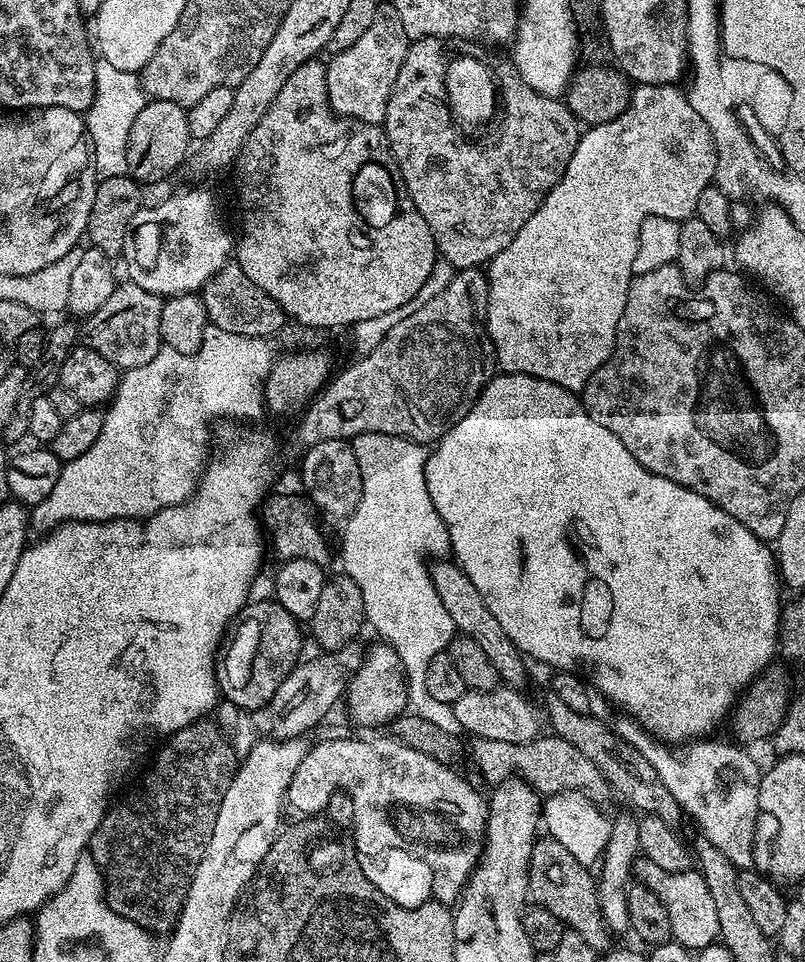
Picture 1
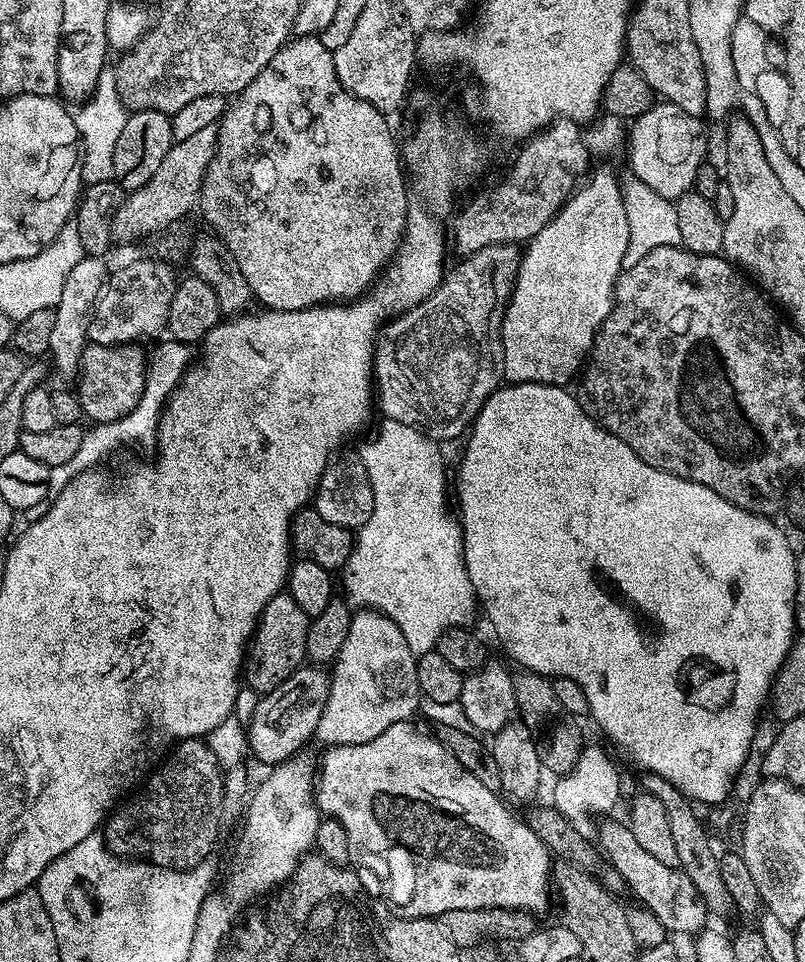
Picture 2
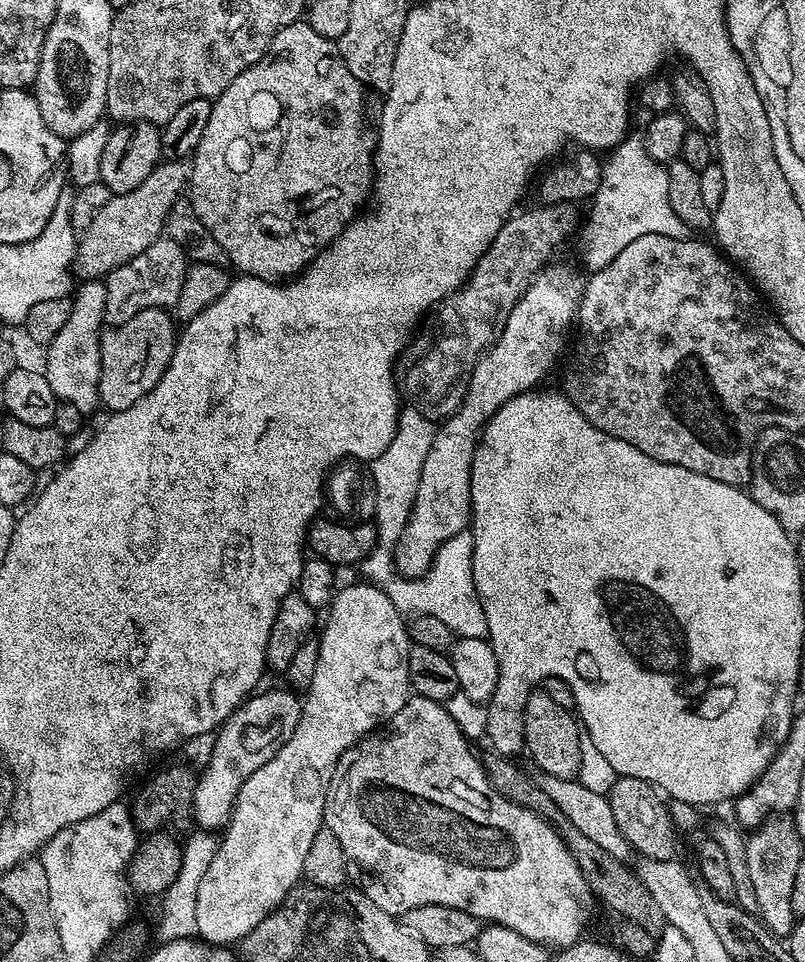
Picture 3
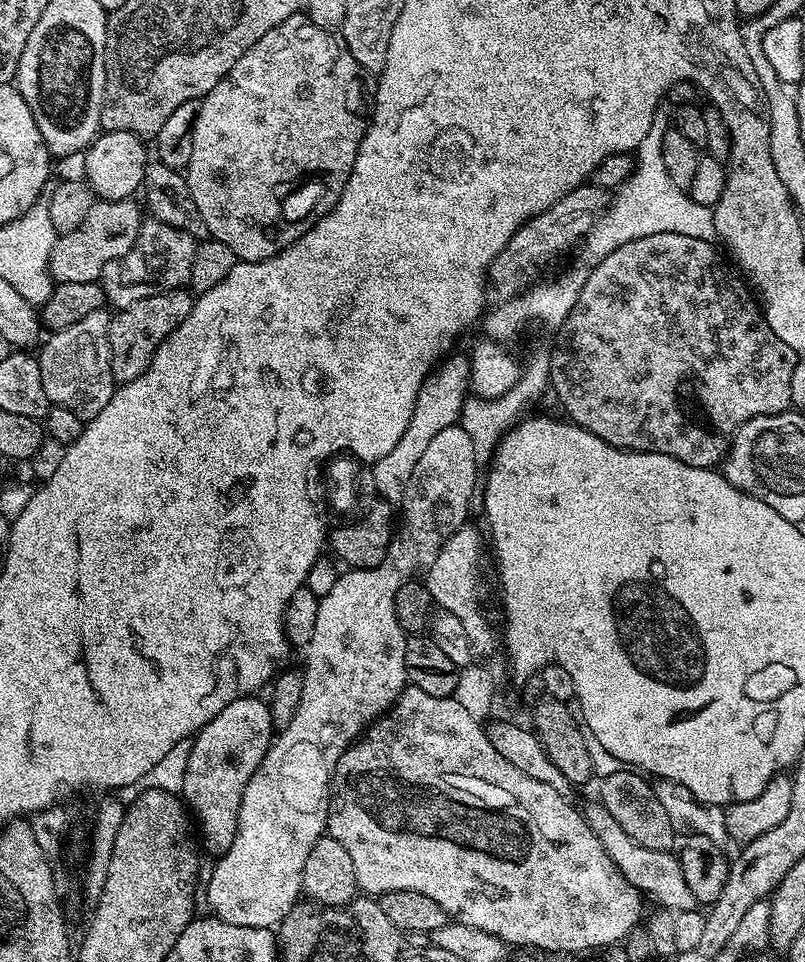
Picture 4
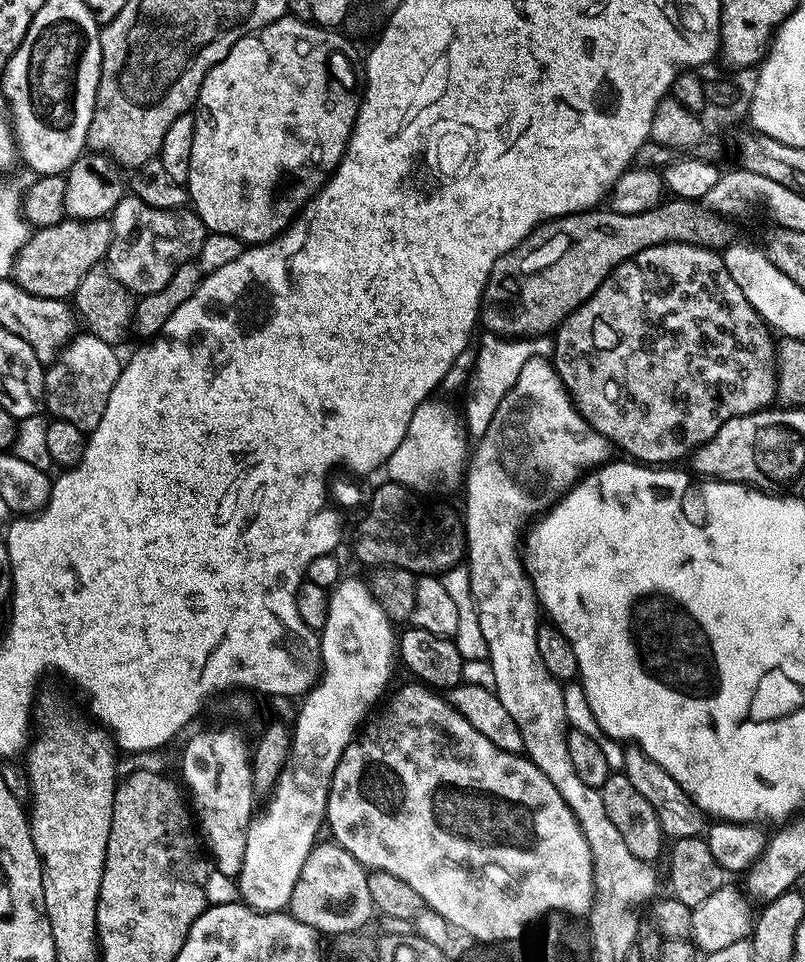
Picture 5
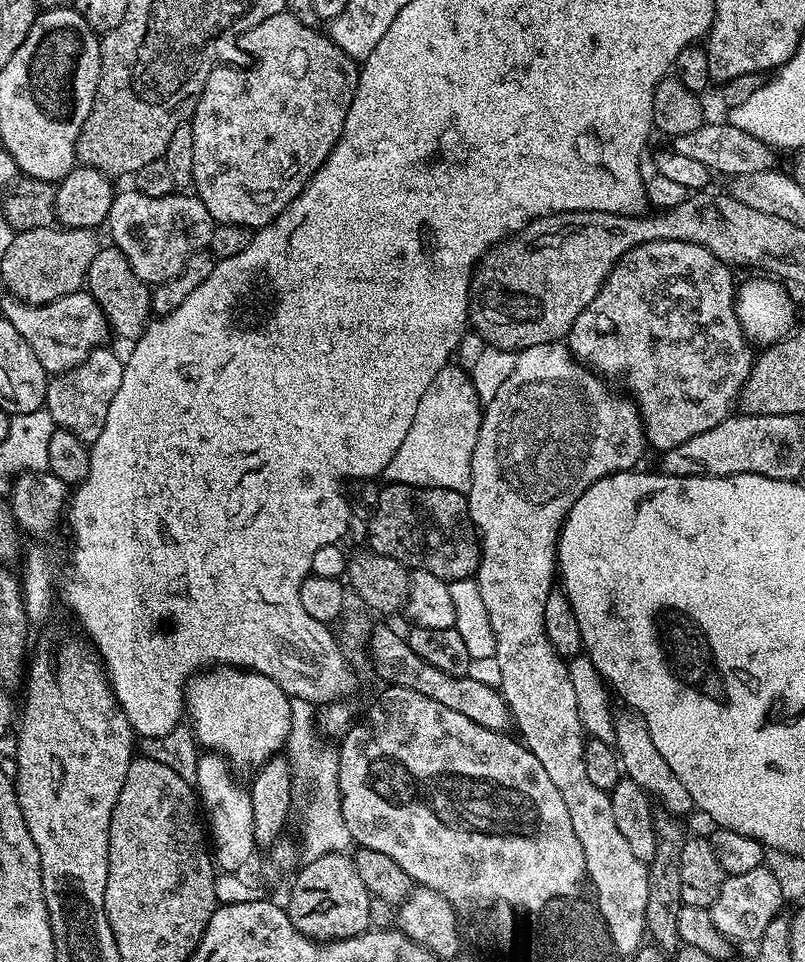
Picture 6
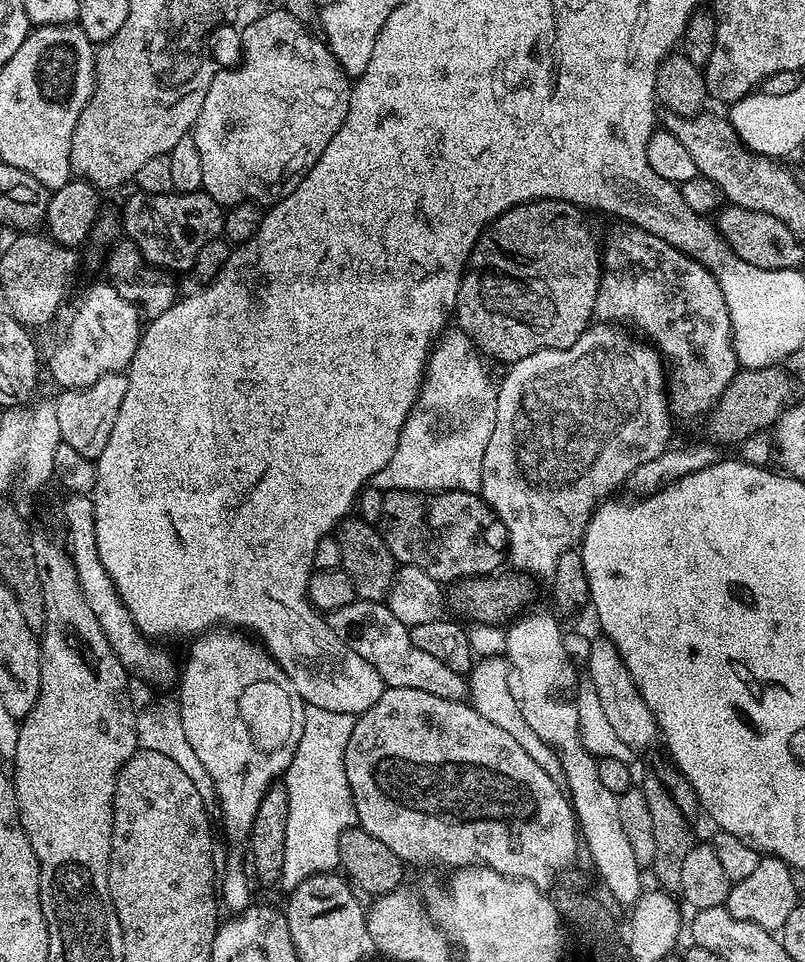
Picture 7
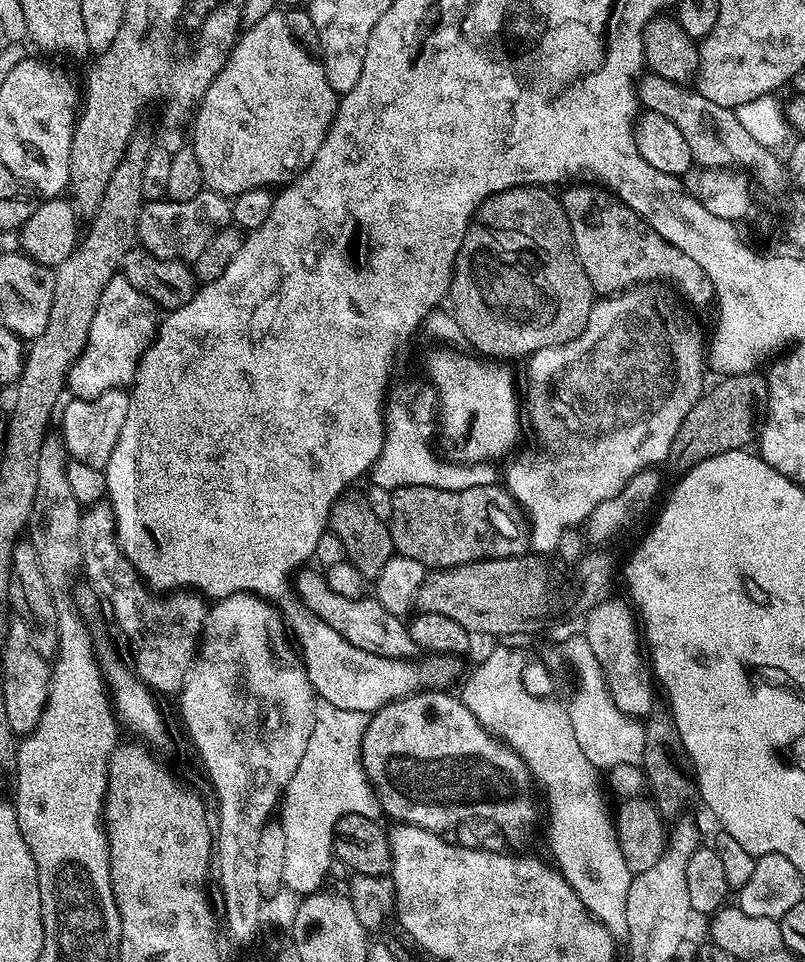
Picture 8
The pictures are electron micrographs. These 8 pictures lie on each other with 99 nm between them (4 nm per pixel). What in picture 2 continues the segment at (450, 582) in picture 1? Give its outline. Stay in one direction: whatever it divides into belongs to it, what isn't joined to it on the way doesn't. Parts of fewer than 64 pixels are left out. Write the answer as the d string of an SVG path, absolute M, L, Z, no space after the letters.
M520 670L513 675L514 698L519 719L523 720L532 731L537 752L540 755L539 765L554 773L554 776L565 775L573 770L580 758L580 752L586 747L586 739L580 733L577 717L571 716L558 702L554 695L552 680L539 676L537 672Z

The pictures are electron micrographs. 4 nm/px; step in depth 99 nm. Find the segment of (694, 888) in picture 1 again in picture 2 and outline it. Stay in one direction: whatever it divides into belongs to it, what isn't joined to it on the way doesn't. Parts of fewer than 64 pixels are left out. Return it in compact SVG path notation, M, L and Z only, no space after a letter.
M623 819L608 820L598 828L598 848L606 857L607 863L618 875L621 885L629 888L637 896L639 903L651 910L658 922L662 922L665 933L681 932L689 938L705 931L704 924L710 919L708 907L705 906L698 890L694 890L694 882L686 878L679 868L666 866L666 862L658 862L643 846L634 839L627 823Z

